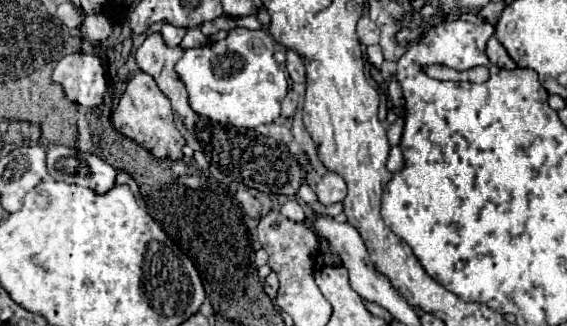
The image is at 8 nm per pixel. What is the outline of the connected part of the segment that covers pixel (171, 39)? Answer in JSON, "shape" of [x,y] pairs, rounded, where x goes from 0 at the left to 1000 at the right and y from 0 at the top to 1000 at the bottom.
{"shape":[[[296,71],[286,77],[286,120],[293,126],[296,144],[314,144],[325,101],[328,101],[328,89],[317,89],[317,83],[307,83],[307,77],[296,77]]]}

